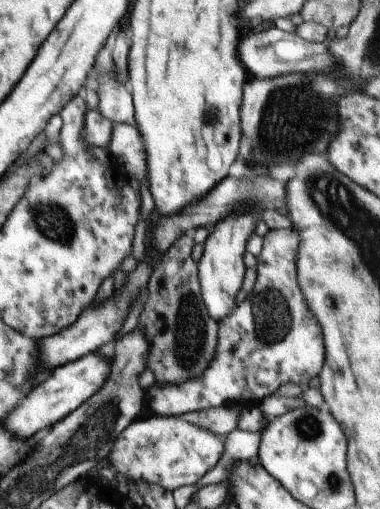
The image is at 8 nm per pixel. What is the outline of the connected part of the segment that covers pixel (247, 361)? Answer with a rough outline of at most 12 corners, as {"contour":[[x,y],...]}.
{"contour":[[269,229],[200,375],[152,384],[159,415],[254,406],[323,364],[297,231]]}

